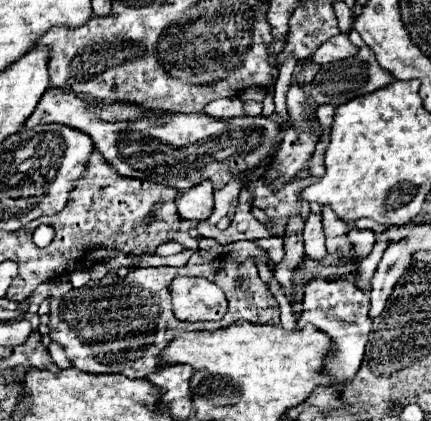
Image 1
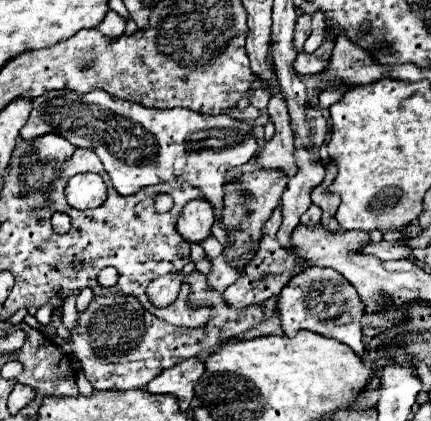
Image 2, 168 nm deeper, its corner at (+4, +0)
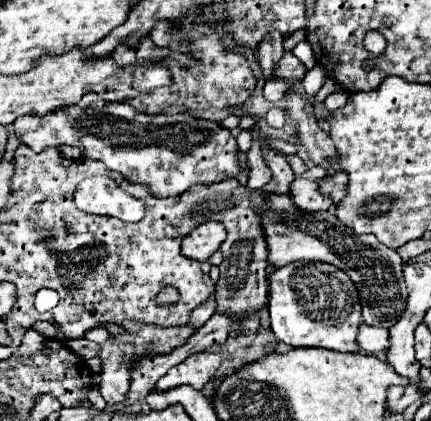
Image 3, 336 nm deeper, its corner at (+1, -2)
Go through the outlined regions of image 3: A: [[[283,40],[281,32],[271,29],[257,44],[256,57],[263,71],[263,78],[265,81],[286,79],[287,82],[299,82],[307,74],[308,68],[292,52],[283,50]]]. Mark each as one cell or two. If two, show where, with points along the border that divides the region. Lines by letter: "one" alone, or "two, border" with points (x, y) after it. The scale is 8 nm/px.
A: two, border (285, 52), (274, 67), (273, 73), (278, 78)

